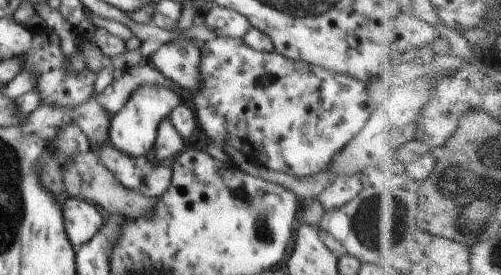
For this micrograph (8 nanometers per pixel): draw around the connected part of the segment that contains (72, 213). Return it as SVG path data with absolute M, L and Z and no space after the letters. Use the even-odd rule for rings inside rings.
M65 196L61 200L61 211L64 212L64 228L72 248L80 248L92 240L104 223L96 205L85 200Z

